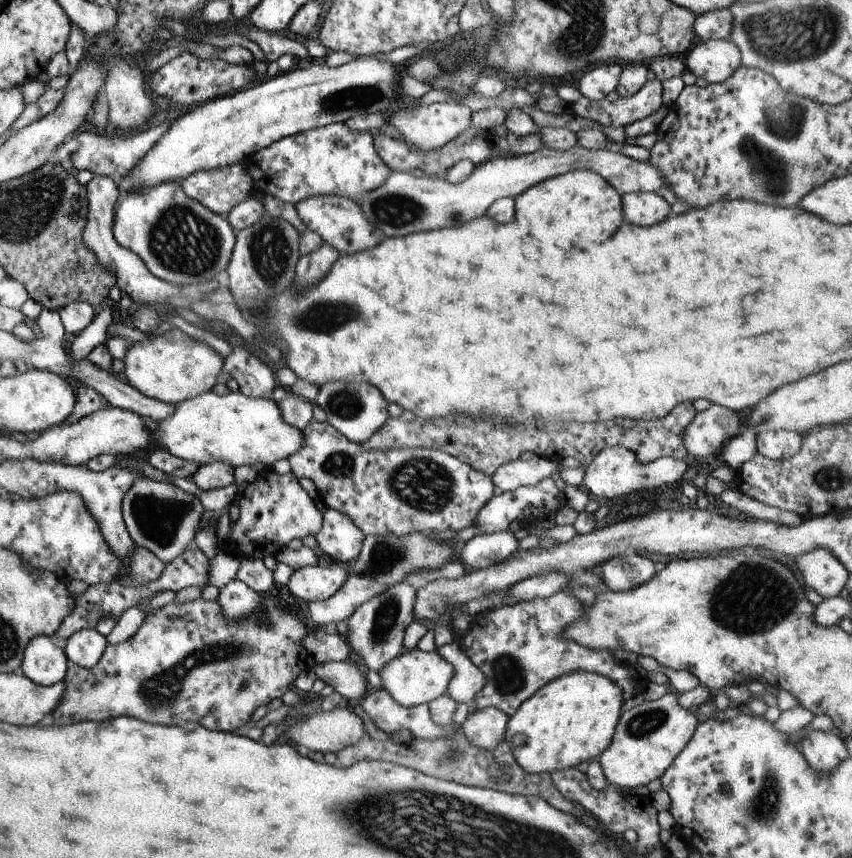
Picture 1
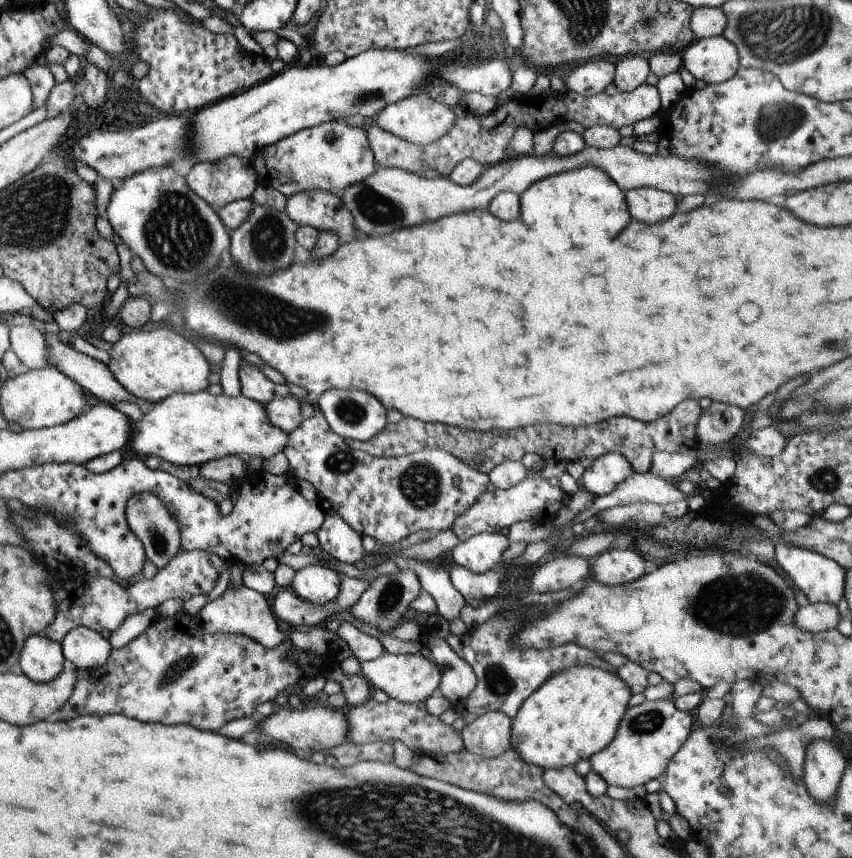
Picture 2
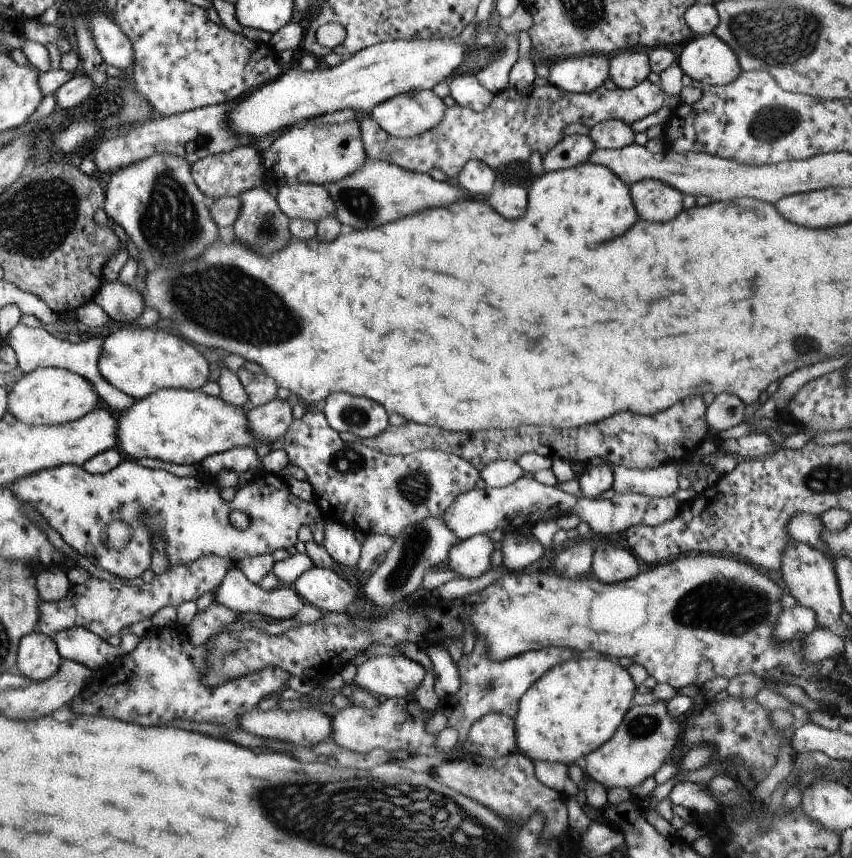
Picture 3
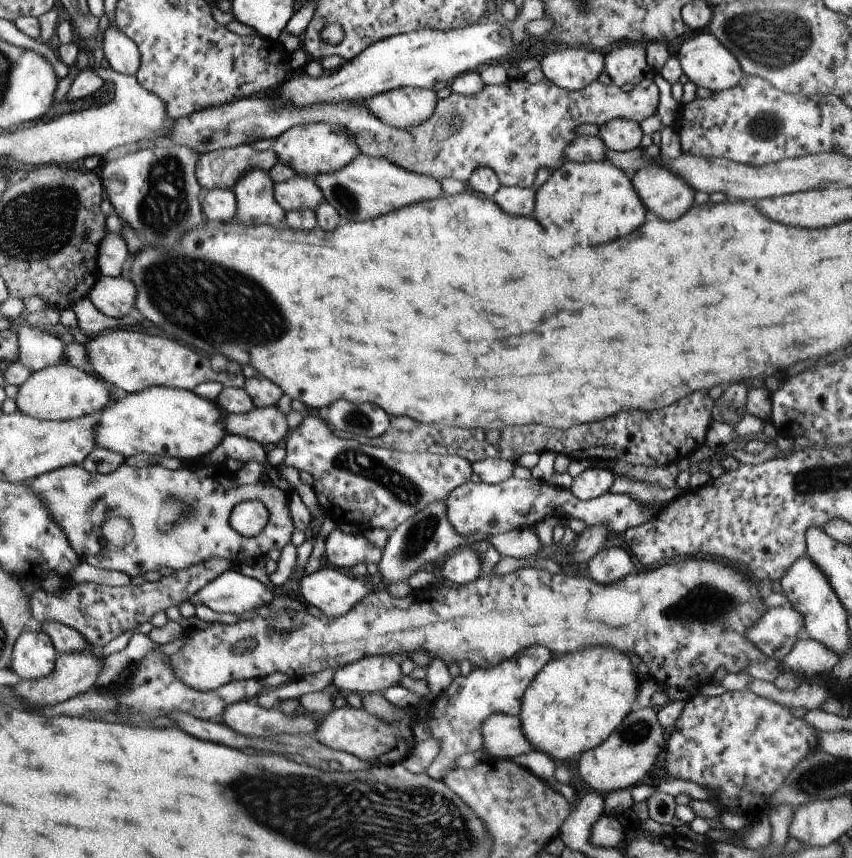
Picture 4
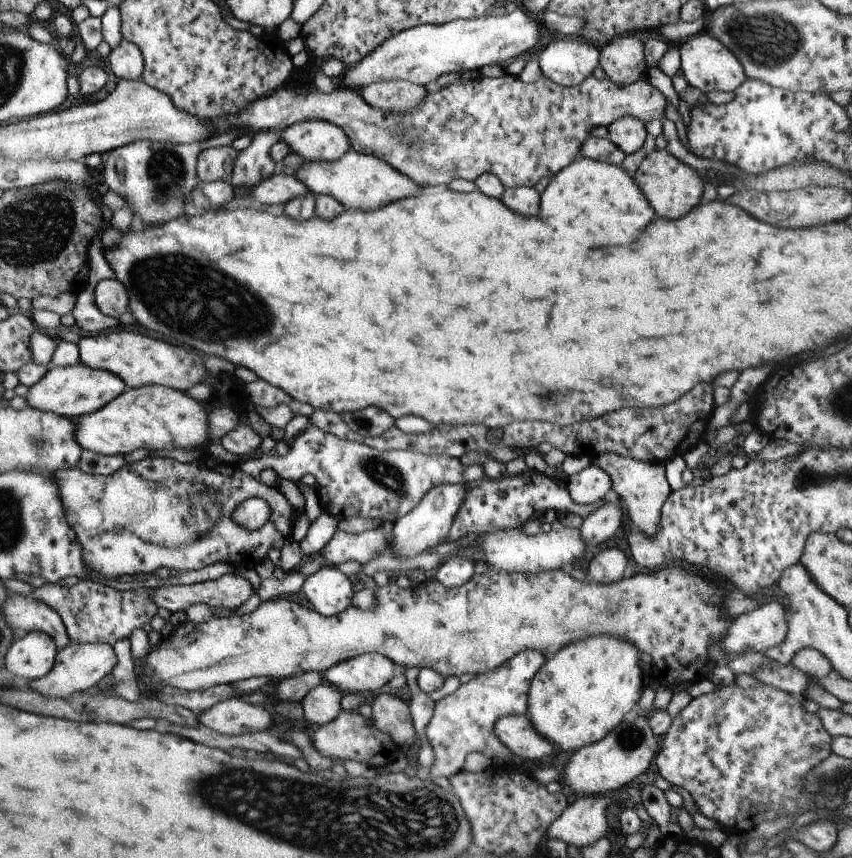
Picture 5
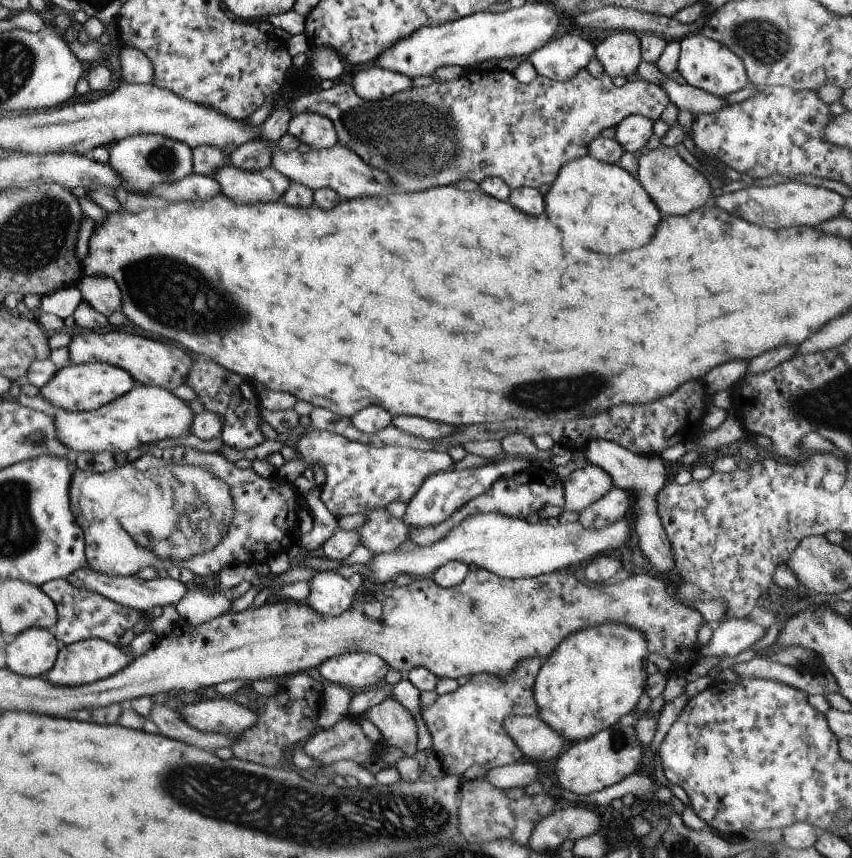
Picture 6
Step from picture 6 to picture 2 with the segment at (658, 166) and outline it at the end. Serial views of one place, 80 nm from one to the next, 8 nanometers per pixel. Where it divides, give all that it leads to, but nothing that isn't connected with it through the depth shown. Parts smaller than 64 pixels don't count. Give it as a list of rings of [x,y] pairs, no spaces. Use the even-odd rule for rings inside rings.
[[[649,187],[628,190],[624,193],[624,201],[629,216],[645,224],[667,220],[673,214],[676,203],[671,193]]]

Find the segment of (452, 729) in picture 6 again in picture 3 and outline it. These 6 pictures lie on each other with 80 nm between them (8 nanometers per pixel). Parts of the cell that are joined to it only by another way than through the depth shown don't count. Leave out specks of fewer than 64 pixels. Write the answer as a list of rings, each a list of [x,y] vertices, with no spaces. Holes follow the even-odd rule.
[[[475,639],[471,652],[462,654],[456,662],[462,678],[460,689],[455,695],[440,700],[435,710],[443,712],[447,716],[447,726],[455,728],[458,732],[457,747],[454,747],[453,751],[459,752],[468,728],[479,717],[487,713],[501,713],[513,719],[523,693],[549,670],[549,666],[565,662],[571,656],[573,652],[567,648],[543,647],[541,650],[527,651],[502,661],[494,661],[488,657],[484,642]]]

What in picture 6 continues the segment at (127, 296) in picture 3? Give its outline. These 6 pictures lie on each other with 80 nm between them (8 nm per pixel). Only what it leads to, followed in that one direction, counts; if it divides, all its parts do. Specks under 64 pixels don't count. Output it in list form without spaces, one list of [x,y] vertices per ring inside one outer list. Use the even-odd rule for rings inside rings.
[[[85,274],[75,287],[80,290],[80,298],[103,316],[121,308],[121,294],[112,278]]]

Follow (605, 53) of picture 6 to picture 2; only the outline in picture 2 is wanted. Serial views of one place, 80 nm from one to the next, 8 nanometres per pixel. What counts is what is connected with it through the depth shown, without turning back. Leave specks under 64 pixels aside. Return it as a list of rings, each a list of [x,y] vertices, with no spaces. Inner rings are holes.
[[[629,55],[614,59],[614,85],[619,91],[629,92],[635,90],[637,86],[645,83],[648,67],[647,56]]]

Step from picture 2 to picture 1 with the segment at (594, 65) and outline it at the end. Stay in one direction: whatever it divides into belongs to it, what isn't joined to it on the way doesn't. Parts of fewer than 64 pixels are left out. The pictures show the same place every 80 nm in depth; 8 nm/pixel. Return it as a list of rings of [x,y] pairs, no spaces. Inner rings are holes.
[[[609,62],[585,70],[579,80],[578,91],[590,101],[604,99],[611,90],[616,90],[622,67],[623,64],[618,62]]]

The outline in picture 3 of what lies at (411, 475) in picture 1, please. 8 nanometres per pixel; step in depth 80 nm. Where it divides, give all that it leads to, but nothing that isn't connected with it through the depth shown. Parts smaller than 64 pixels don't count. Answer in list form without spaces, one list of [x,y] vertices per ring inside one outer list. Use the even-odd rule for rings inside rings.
[[[306,412],[301,418],[295,419],[289,425],[287,432],[282,436],[279,446],[285,451],[287,455],[288,464],[297,466],[303,470],[307,482],[312,486],[313,489],[313,502],[316,504],[317,510],[320,512],[320,516],[326,521],[341,522],[343,525],[347,525],[353,531],[359,531],[366,534],[387,534],[391,538],[395,538],[401,531],[406,527],[418,523],[428,517],[441,517],[447,510],[447,507],[454,501],[455,497],[460,494],[469,492],[472,488],[475,488],[475,482],[479,480],[480,476],[478,470],[471,466],[465,459],[459,458],[456,454],[451,454],[447,451],[435,450],[424,450],[416,452],[410,455],[384,455],[380,452],[376,452],[373,449],[365,447],[359,442],[344,442],[339,439],[337,433],[327,424],[324,414],[322,412]]]

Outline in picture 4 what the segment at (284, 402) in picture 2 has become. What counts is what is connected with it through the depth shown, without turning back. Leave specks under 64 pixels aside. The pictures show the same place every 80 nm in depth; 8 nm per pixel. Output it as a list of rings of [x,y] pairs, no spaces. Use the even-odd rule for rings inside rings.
[[[277,405],[251,407],[243,414],[222,414],[228,434],[250,438],[262,446],[280,446],[289,428]]]

